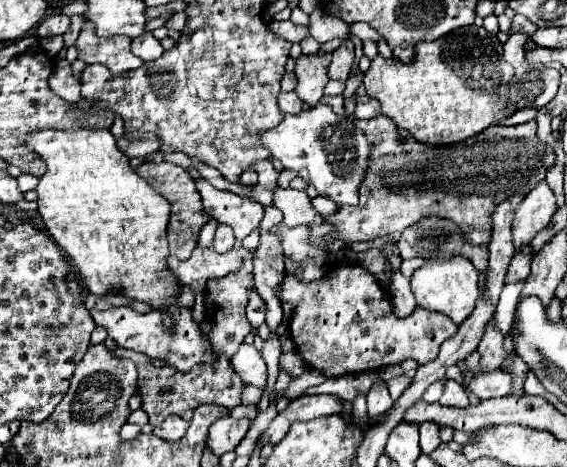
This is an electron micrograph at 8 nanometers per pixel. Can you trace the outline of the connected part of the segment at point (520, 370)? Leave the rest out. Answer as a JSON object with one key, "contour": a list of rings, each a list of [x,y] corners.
{"contour":[[[517,357],[513,363],[511,363],[511,367],[507,369],[507,373],[511,373],[513,375],[513,383],[515,383],[515,393],[517,395],[521,395],[521,391],[523,391],[523,381],[525,381],[525,377],[527,377],[527,373],[529,373],[529,367]]]}

